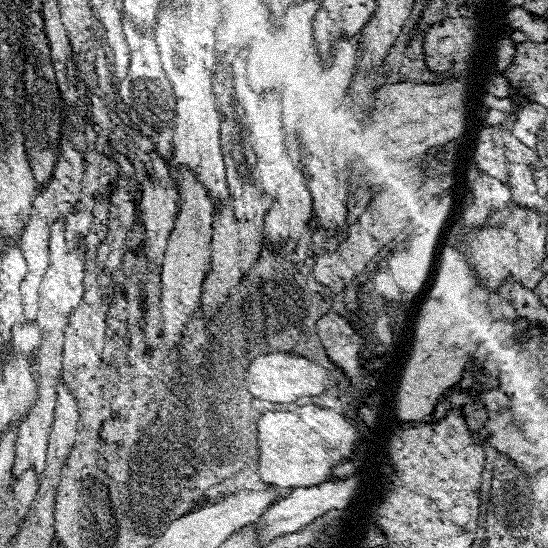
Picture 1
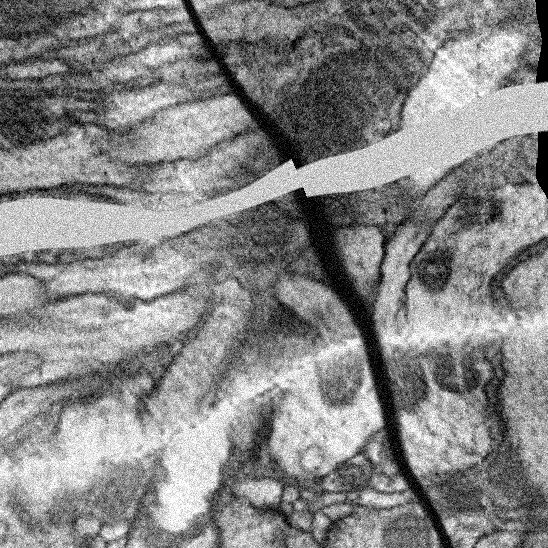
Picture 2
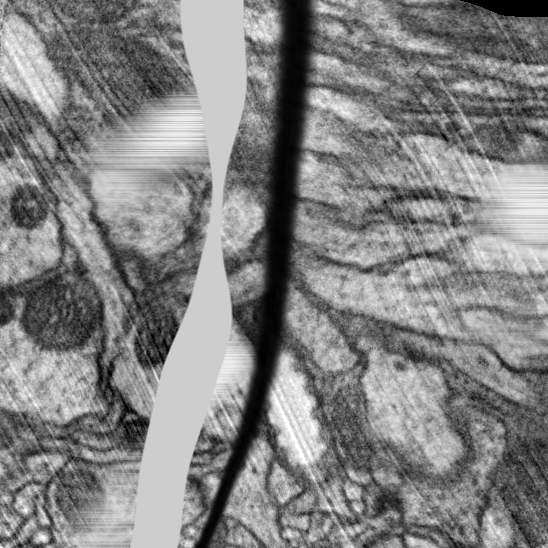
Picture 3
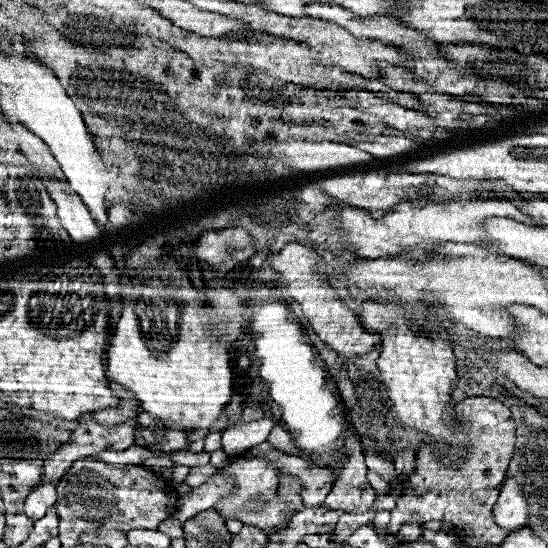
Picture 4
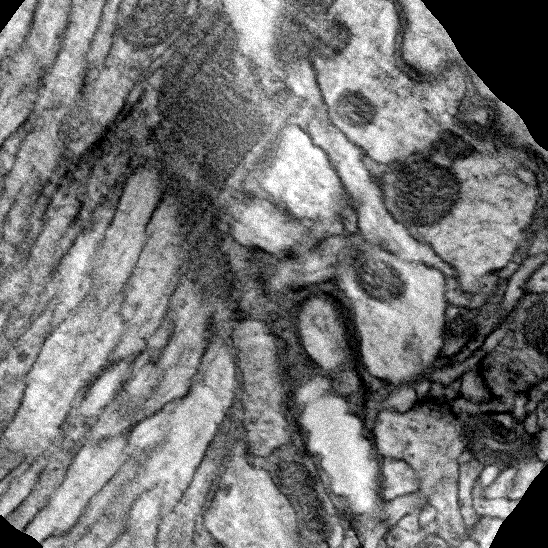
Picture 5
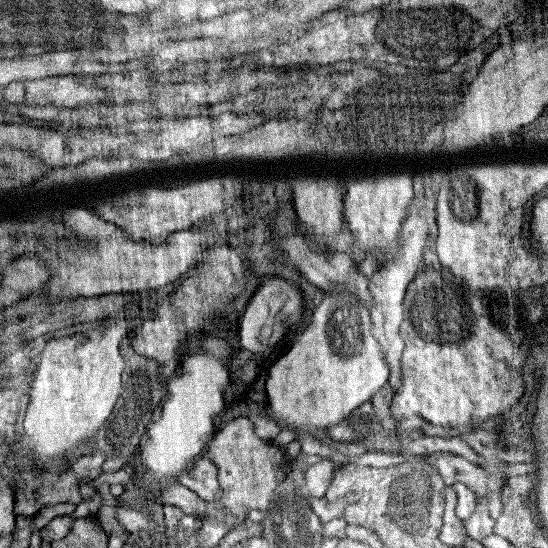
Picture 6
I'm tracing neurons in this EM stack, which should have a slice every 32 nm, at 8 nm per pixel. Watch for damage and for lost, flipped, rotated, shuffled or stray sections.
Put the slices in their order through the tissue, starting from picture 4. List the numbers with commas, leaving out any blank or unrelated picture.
4, 1, 2, 3, 5, 6

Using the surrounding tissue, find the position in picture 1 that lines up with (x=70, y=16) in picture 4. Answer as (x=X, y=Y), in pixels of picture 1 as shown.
(x=87, y=544)

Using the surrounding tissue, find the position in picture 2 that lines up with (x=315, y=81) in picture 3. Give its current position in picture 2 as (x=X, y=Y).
(x=170, y=76)

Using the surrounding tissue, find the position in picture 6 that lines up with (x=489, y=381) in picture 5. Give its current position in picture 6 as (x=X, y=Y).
(x=334, y=483)

